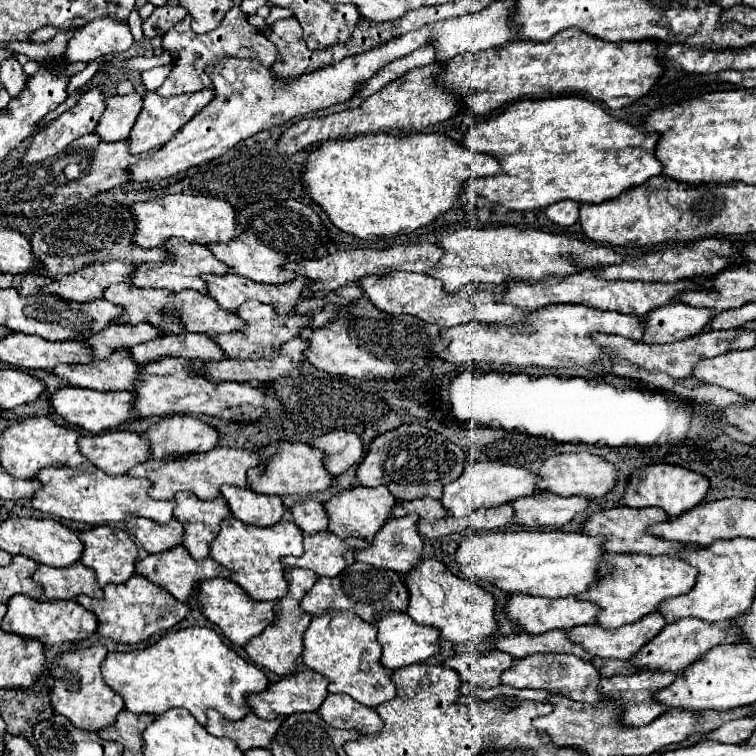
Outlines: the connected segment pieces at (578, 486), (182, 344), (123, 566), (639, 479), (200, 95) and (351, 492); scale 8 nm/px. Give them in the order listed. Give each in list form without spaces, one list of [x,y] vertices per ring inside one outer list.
[[[589,451],[553,455],[541,465],[539,475],[541,475],[541,481],[537,483],[537,487],[543,491],[553,491],[553,493],[565,495],[565,497],[585,495],[589,499],[603,497],[605,493],[609,493],[615,487],[615,481],[617,481],[617,469],[611,463],[607,463],[603,457],[591,455]]]
[[[181,333],[181,335],[161,335],[141,345],[127,349],[135,363],[151,363],[153,359],[165,357],[185,357],[185,359],[201,359],[213,361],[221,359],[221,351],[217,343],[209,335],[195,335],[195,333]]]
[[[91,527],[79,533],[79,539],[83,543],[81,563],[95,571],[97,583],[105,587],[107,583],[125,583],[135,573],[135,561],[137,561],[137,547],[129,539],[129,535],[119,527]]]
[[[653,463],[643,469],[637,469],[631,473],[627,483],[627,493],[621,499],[621,505],[627,507],[661,507],[669,517],[677,517],[683,511],[693,509],[697,503],[705,499],[709,491],[709,481],[693,473],[689,469],[683,469],[679,465],[667,465],[667,463]]]
[[[201,89],[197,93],[183,93],[183,95],[175,95],[175,97],[159,97],[155,91],[149,91],[143,97],[143,109],[139,113],[139,119],[131,129],[129,151],[145,153],[157,145],[165,145],[169,139],[175,137],[175,133],[183,125],[187,125],[193,119],[193,115],[197,115],[209,101],[213,101],[213,97],[215,97],[213,89]]]
[[[379,485],[379,487],[351,487],[351,489],[343,489],[339,493],[335,493],[325,505],[327,517],[329,517],[329,529],[331,533],[335,533],[341,539],[347,537],[359,537],[363,541],[371,541],[373,535],[383,527],[385,519],[389,517],[389,511],[395,503],[395,497],[389,493],[387,487]]]

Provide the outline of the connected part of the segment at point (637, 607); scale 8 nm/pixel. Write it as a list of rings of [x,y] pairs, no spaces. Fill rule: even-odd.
[[[605,551],[597,571],[597,585],[591,585],[587,591],[577,595],[583,601],[597,603],[601,613],[597,613],[597,625],[601,627],[621,627],[633,623],[647,613],[657,611],[659,603],[689,593],[695,585],[697,569],[677,557],[651,557],[651,555],[633,555],[633,553],[611,553]]]

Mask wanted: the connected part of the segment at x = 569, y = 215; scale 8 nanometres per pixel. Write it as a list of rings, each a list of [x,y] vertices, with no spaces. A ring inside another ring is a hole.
[[[559,201],[559,203],[549,205],[545,209],[545,215],[553,223],[569,227],[569,225],[577,223],[577,219],[579,219],[579,207],[581,207],[581,203],[577,203],[577,201]]]

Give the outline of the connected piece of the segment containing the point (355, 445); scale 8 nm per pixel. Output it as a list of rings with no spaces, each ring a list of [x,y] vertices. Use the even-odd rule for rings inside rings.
[[[343,429],[317,437],[311,443],[311,447],[323,453],[323,465],[331,475],[341,475],[351,465],[359,463],[363,455],[361,439],[351,431],[343,431]]]

